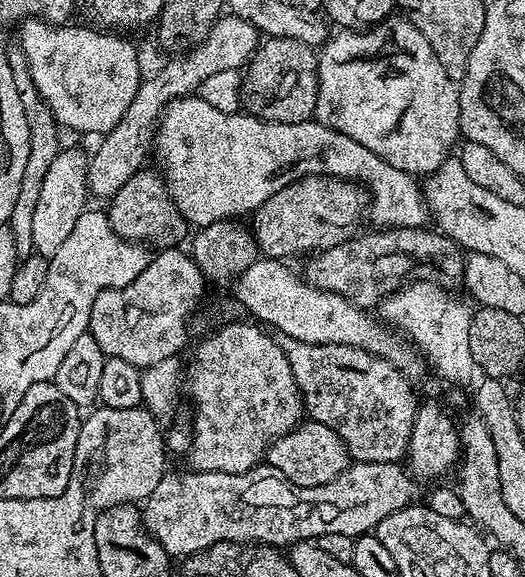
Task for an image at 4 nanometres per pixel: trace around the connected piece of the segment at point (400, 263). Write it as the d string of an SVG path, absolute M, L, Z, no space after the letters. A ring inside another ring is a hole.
M389 227L372 229L369 235L357 234L346 243L339 243L325 251L317 251L307 260L302 277L311 287L341 295L355 307L372 309L389 295L395 294L409 282L412 270L419 263L433 263L450 278L465 274L466 263L461 248L439 230L418 227Z

